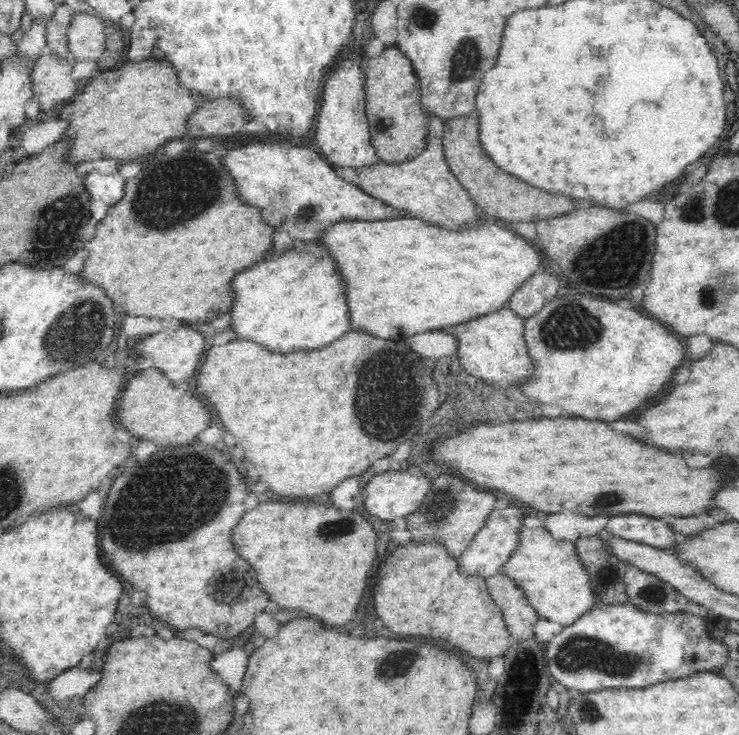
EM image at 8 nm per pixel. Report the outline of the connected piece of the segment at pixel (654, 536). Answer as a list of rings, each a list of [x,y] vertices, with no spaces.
[[[639,514],[610,516],[604,532],[659,549],[674,548],[680,536],[663,519]]]

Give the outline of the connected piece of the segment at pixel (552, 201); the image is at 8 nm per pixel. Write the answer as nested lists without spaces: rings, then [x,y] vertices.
[[[476,109],[470,114],[444,120],[442,146],[450,171],[469,192],[476,207],[492,217],[495,216],[496,219],[502,218],[510,223],[534,223],[583,206],[580,200],[534,187],[512,174],[502,172],[482,148],[479,140],[479,114]]]

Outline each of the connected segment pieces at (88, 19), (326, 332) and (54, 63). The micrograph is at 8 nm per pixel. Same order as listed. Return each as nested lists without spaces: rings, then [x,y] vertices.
[[[80,11],[70,21],[67,41],[76,60],[98,60],[106,48],[107,23],[99,16]]]
[[[309,242],[281,253],[277,259],[253,264],[232,278],[232,291],[236,292],[236,298],[232,300],[232,308],[229,309],[231,321],[228,329],[236,331],[236,339],[252,340],[266,346],[273,354],[282,354],[328,346],[350,330],[346,285],[340,277],[338,265],[330,258],[324,244]]]
[[[49,51],[44,52],[36,60],[32,68],[32,93],[34,93],[34,99],[39,101],[40,110],[43,113],[52,110],[64,103],[65,100],[70,100],[72,96],[76,95],[77,82],[71,77],[72,64],[74,64],[74,61],[66,60]]]

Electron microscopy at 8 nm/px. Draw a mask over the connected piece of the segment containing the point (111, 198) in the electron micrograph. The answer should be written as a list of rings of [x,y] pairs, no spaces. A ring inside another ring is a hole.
[[[90,172],[83,178],[84,187],[89,192],[92,199],[105,202],[114,206],[122,200],[126,181],[119,174],[100,174],[100,172]]]

